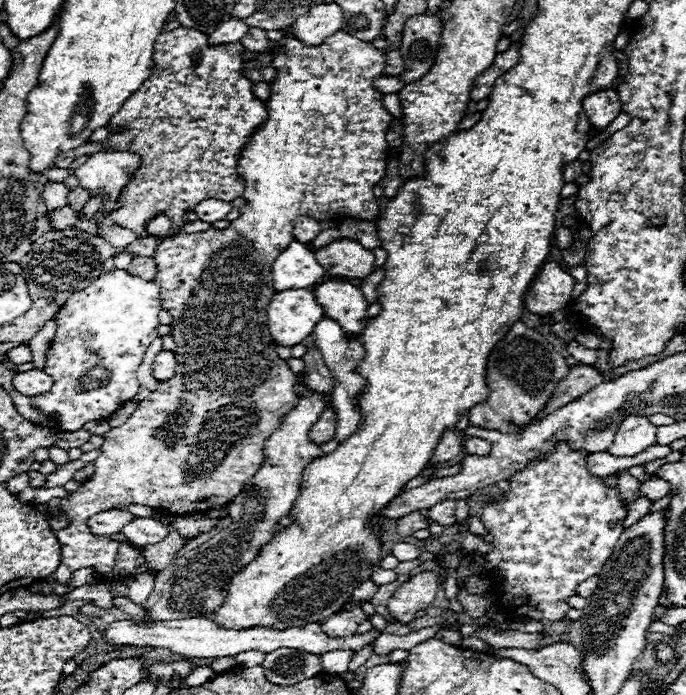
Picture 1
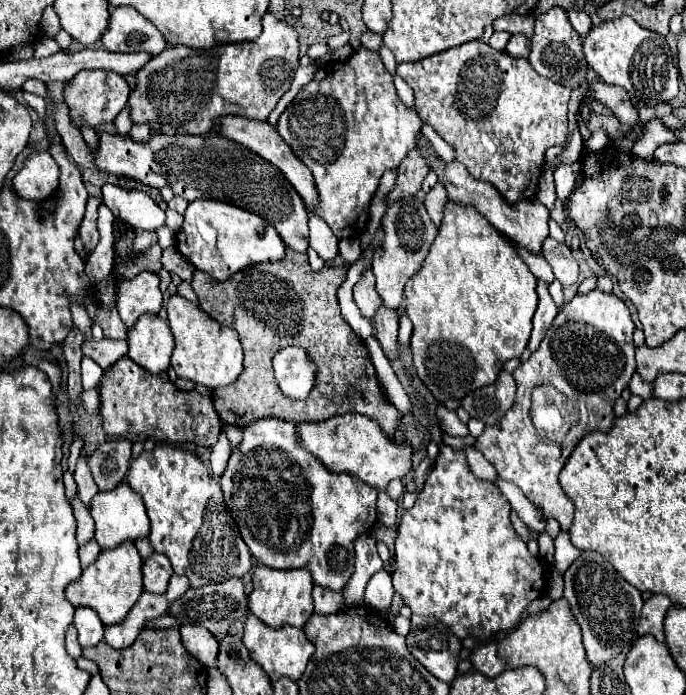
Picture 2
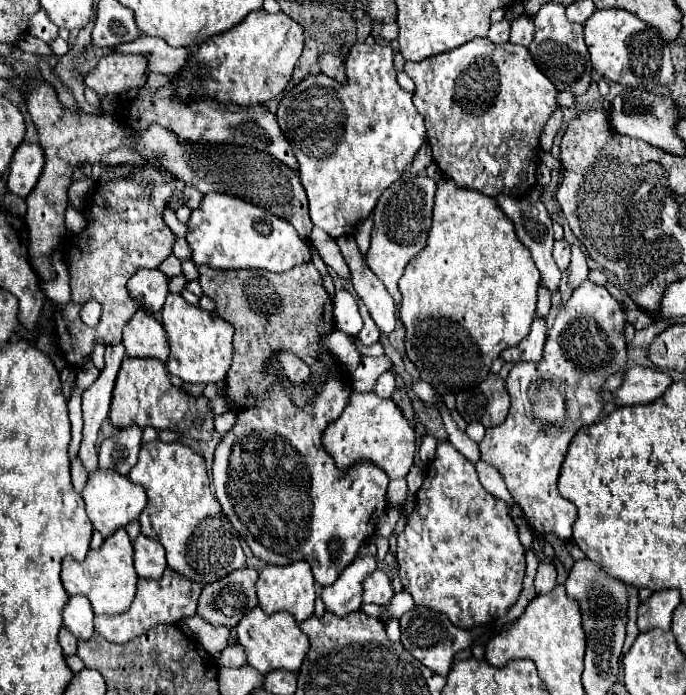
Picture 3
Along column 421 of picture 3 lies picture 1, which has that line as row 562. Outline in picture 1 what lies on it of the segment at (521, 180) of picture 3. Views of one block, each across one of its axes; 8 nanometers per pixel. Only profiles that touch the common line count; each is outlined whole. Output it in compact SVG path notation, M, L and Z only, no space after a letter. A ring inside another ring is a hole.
M284 28L282 30L284 36L276 42L272 42L270 46L278 46L278 52L272 58L272 68L276 70L276 78L270 82L270 98L264 102L266 110L268 110L268 118L266 122L254 130L254 134L248 138L246 146L240 152L238 158L238 166L236 172L240 172L246 188L242 198L246 200L246 204L240 208L240 218L236 218L226 230L208 230L208 232L196 232L196 234L178 234L174 238L168 238L164 242L158 244L156 254L152 256L156 262L156 284L160 284L160 298L162 298L162 308L170 312L172 316L172 336L176 342L176 376L168 382L160 382L158 388L140 402L140 406L134 410L134 414L118 428L112 428L106 436L104 436L104 444L102 444L102 454L94 460L94 474L92 478L88 478L76 492L72 492L70 498L62 500L60 508L62 512L68 514L70 518L70 526L66 530L60 530L56 534L56 538L60 540L60 544L64 544L64 560L60 562L60 568L56 570L54 578L66 586L66 580L70 578L72 572L76 572L78 568L94 568L96 572L100 572L104 578L110 578L110 570L114 568L114 556L118 552L118 542L108 540L104 536L94 536L88 526L84 524L92 514L96 512L104 512L104 510L112 510L120 504L144 504L150 508L162 508L162 510L170 510L178 516L190 514L190 512L206 512L216 504L228 504L232 502L244 488L244 484L256 474L256 470L260 468L260 464L264 462L264 442L270 434L274 434L278 430L278 426L282 424L282 418L286 416L286 412L290 412L292 408L296 408L300 396L294 392L294 384L298 382L298 376L288 368L286 360L282 360L276 354L276 344L270 338L270 332L266 328L266 308L272 300L272 296L276 294L274 286L272 286L272 260L276 260L276 256L280 252L284 252L284 248L288 248L288 244L294 240L292 236L292 228L294 228L294 220L296 216L312 216L318 222L322 220L336 220L336 218L356 218L356 220L376 220L380 216L380 202L378 198L372 194L372 188L382 180L382 176L386 174L386 164L388 164L388 142L386 142L386 130L388 124L392 122L390 112L384 108L382 98L384 94L378 92L374 88L374 80L384 76L384 66L386 66L386 56L376 50L370 42L362 42L356 40L354 36L348 36L346 32L336 32L330 38L326 38L322 44L318 46L308 46L302 44L294 34L292 28Z

